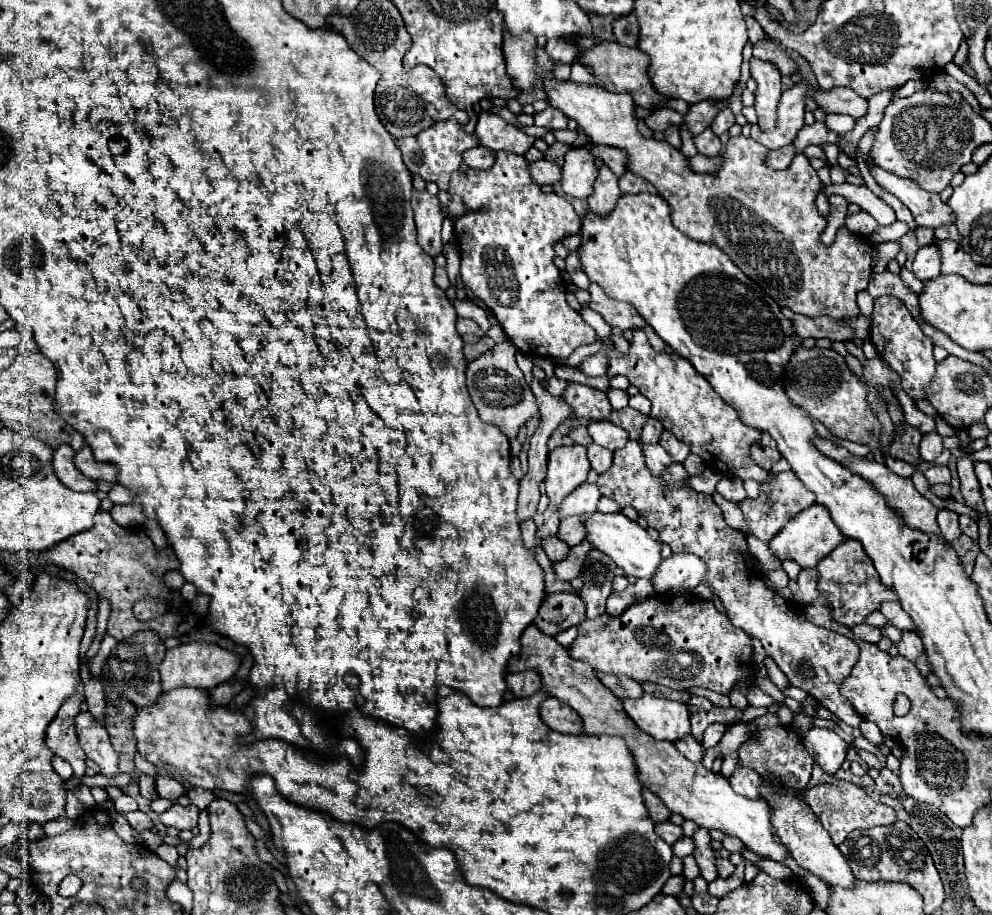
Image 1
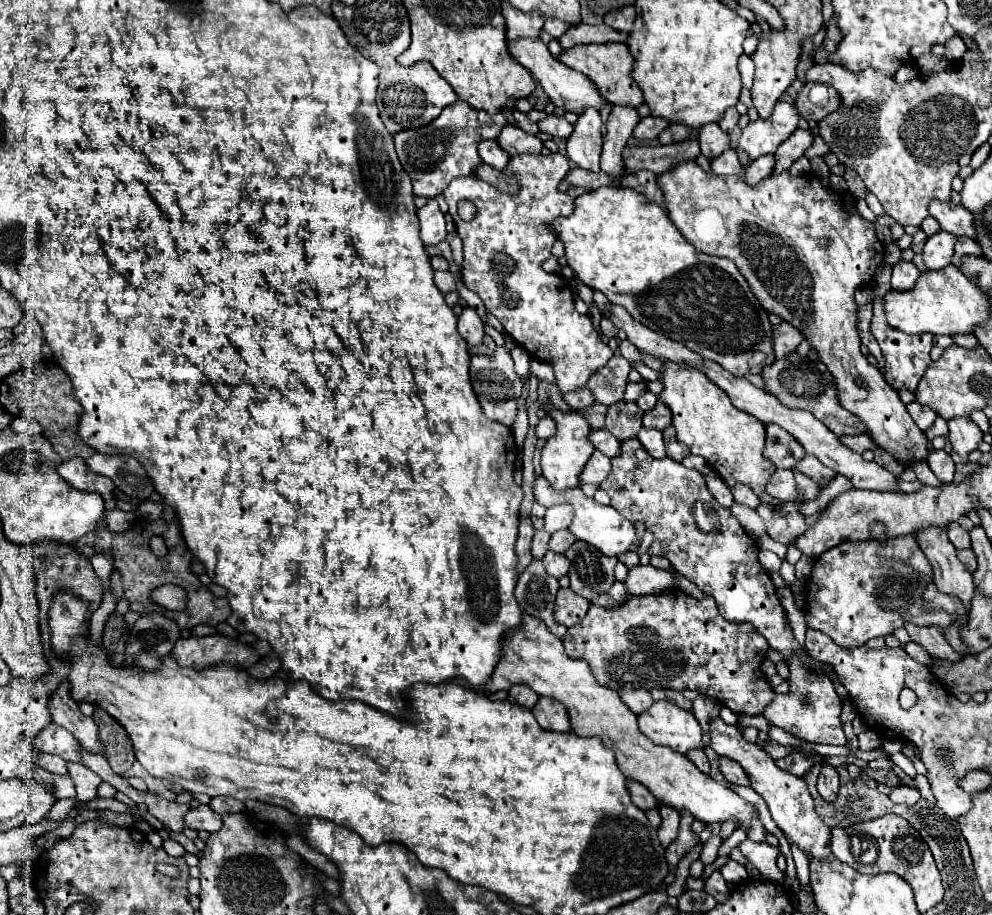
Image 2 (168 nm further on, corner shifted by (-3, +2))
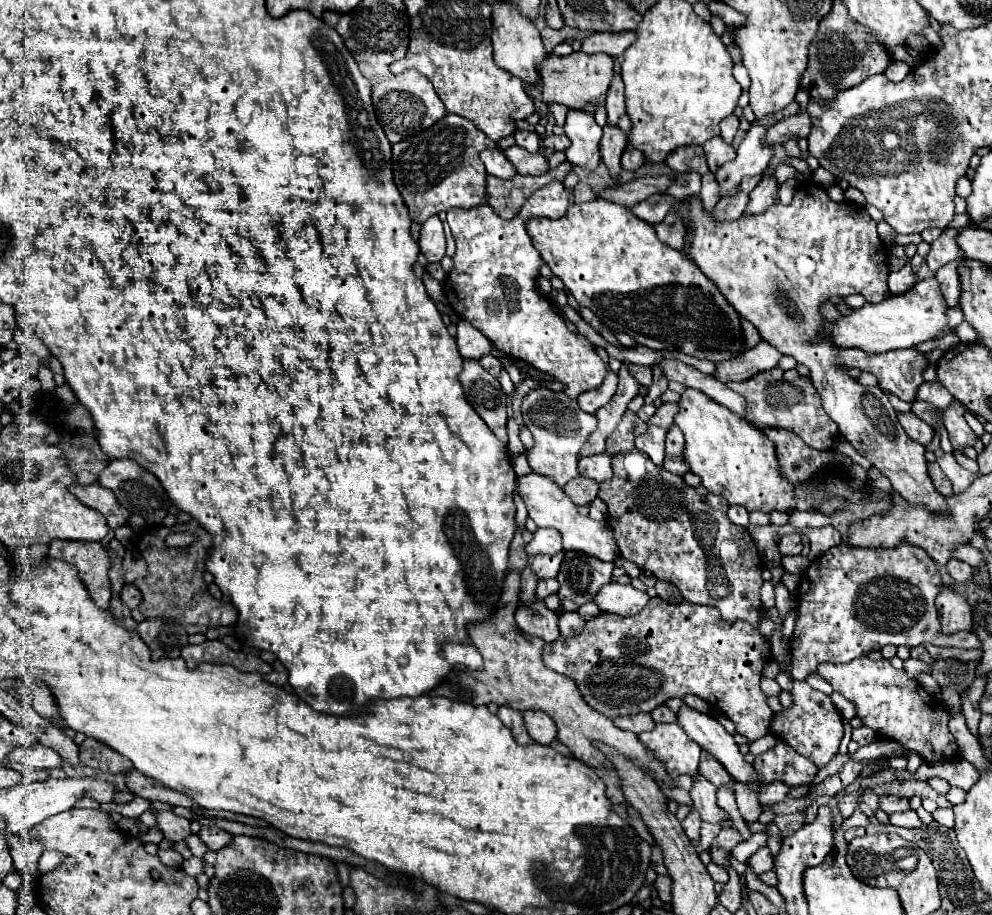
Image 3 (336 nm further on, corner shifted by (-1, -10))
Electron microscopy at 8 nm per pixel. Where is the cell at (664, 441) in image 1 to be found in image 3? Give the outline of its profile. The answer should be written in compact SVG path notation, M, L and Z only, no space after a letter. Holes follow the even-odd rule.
M673 425L667 433L667 441L665 441L665 463L663 467L675 475L685 475L689 471L689 465L685 463L683 457L683 449L685 449L685 439L683 433L677 425Z

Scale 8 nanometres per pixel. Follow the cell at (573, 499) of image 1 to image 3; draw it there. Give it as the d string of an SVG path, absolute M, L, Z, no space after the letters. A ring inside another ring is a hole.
M537 529L533 539L525 545L527 555L555 555L561 551L561 535L555 529Z

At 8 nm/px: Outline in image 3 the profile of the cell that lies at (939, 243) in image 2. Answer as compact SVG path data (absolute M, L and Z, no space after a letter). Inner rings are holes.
M945 229L933 243L931 243L931 251L927 255L927 265L929 269L935 273L937 269L941 269L943 265L947 265L953 259L963 259L963 251L957 245L957 229Z

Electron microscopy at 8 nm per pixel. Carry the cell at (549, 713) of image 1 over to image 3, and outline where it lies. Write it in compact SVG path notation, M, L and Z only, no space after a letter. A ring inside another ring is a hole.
M523 711L523 721L529 737L539 745L549 745L557 737L557 727L553 719L543 711Z

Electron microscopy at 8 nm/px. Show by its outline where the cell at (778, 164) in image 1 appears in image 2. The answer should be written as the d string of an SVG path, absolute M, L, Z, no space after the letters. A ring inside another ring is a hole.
M761 155L761 157L757 157L757 159L747 167L745 183L757 185L761 179L765 179L767 175L771 175L773 165L775 165L775 157L773 157L773 155Z

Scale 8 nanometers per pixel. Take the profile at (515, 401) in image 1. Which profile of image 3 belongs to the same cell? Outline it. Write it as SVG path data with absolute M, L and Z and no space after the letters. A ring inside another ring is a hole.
M465 361L465 367L459 375L459 383L465 391L467 401L487 423L497 439L507 443L507 411L505 411L505 393L499 381L487 373L479 361Z

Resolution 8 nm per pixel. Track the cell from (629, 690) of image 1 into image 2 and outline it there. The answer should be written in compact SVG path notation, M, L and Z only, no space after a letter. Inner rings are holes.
M643 689L635 691L635 695L621 695L621 699L623 699L623 703L625 703L631 711L635 711L635 715L637 715L639 711L645 711L645 709L653 703L651 693L649 693L649 691L643 691Z

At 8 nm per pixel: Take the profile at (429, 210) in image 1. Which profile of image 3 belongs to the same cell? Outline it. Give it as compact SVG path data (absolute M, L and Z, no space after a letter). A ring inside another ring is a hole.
M435 215L427 219L427 223L421 225L421 237L419 237L421 253L427 257L429 263L439 263L445 257L445 235L443 235L443 223Z

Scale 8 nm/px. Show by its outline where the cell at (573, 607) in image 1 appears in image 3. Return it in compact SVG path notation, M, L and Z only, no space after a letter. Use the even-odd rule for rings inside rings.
M561 613L559 617L559 631L563 637L575 637L579 631L583 631L585 621L577 613Z

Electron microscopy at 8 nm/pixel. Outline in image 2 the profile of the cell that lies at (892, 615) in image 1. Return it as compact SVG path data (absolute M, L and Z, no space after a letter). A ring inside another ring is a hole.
M905 623L905 631L909 633L911 641L925 647L931 657L949 659L949 661L961 659L961 655L957 655L953 651L953 647L949 647L949 643L945 643L945 639L937 627L917 627L913 623Z

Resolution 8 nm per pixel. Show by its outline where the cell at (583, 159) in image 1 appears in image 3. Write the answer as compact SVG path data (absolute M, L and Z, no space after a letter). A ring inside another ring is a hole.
M583 109L567 111L563 129L571 141L571 147L565 151L567 161L581 169L595 169L601 159L599 153L601 127L595 123L593 113Z

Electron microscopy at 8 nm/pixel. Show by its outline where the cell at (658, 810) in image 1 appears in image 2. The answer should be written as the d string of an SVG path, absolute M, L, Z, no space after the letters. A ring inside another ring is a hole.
M629 781L627 787L629 787L629 793L631 793L633 803L635 803L639 809L649 811L649 809L659 807L659 803L657 803L657 799L653 797L653 793L649 793L647 787L643 787L641 783L637 783L637 781Z

